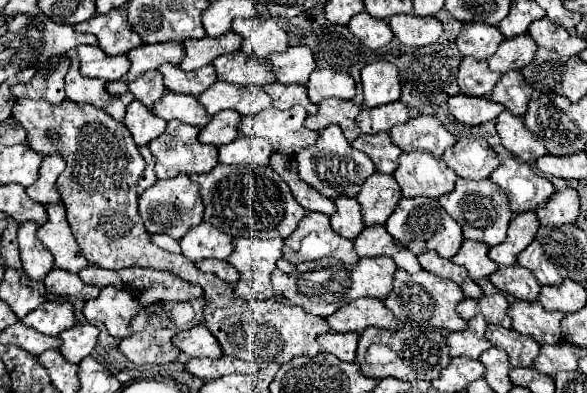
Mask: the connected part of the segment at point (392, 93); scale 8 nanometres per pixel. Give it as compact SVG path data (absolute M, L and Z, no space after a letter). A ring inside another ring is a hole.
M376 61L362 69L362 87L364 87L364 107L378 107L400 97L398 69L388 61Z

